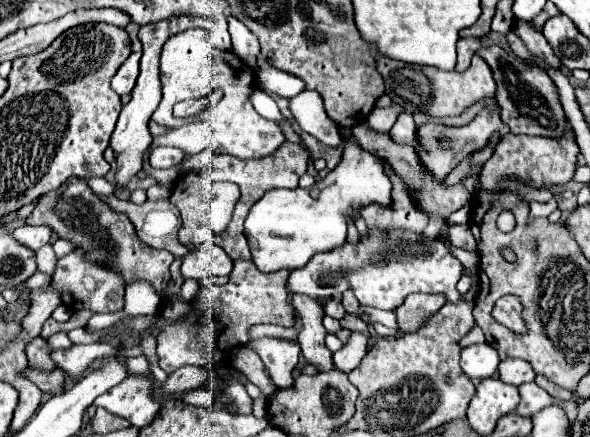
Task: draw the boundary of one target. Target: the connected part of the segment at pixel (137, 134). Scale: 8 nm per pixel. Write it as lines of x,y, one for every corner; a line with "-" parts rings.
173,16
169,20
145,24
139,30
139,40
143,42
143,56
141,56
141,74
137,78
135,90
131,94
131,102
123,106
123,112
117,120
115,132
111,136
109,146
115,150
115,162
117,162
117,184
123,186
129,178
133,178
141,166
143,166
143,154
151,146
151,134
149,134
149,120
155,112
159,100
161,100
161,82
159,82
159,54
165,44
165,40
177,32
183,32
187,28
195,28
201,24
197,18
191,16

